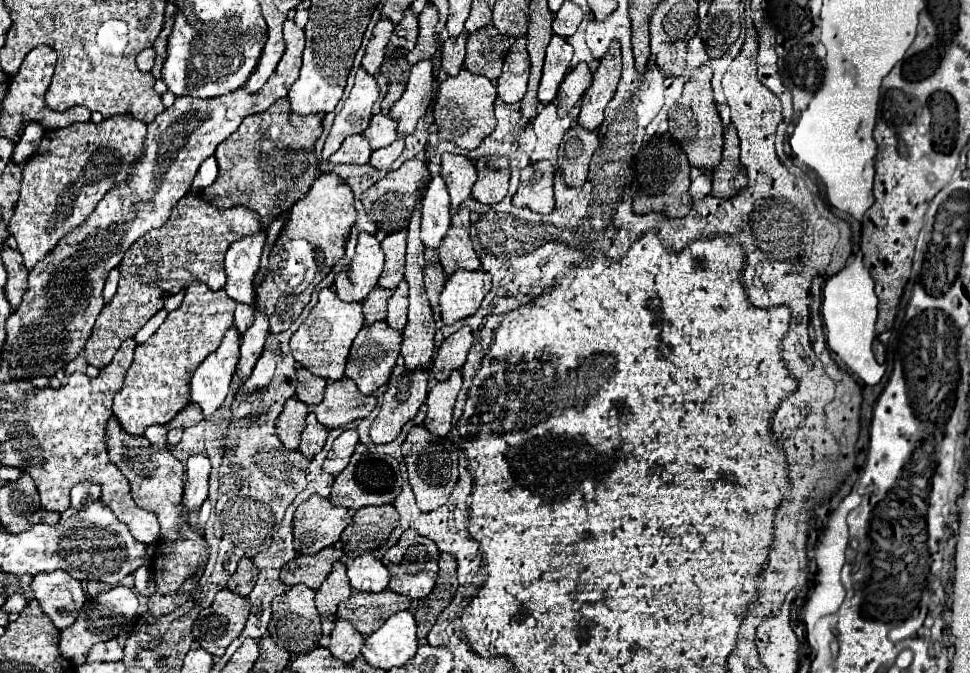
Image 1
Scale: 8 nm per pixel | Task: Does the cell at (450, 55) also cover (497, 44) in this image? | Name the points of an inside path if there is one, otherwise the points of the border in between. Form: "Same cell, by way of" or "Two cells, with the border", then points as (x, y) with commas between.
Two cells, with the border (463, 68), (464, 60), (466, 57), (466, 42), (468, 34)

